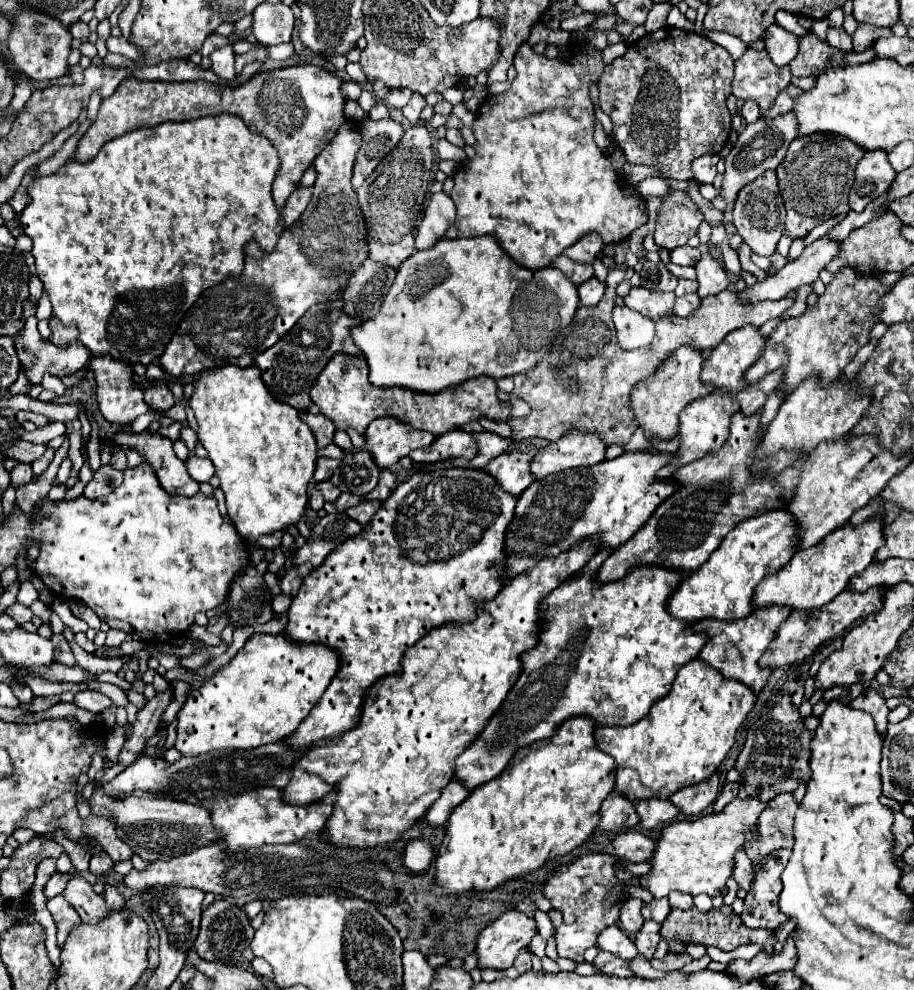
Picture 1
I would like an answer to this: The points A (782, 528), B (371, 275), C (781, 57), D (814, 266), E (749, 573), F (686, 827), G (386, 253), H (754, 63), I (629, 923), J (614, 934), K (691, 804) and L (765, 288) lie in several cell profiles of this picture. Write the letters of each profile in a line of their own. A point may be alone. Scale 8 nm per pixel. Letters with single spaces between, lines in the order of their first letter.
A E
B
C
D L
F
G
H
I
J
K

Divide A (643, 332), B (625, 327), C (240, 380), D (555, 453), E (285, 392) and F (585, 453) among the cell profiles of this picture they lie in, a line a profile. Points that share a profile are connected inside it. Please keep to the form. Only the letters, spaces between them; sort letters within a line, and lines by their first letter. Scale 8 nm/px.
A B
C
D F
E

